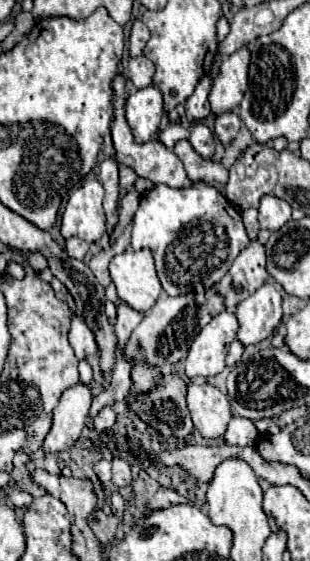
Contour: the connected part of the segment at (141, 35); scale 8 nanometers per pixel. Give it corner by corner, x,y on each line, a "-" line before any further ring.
135,21
133,23
133,29
131,29
131,37
129,37
129,55
131,57
137,57
143,53
143,47
147,45
147,39
149,39
149,29
145,27
143,21

